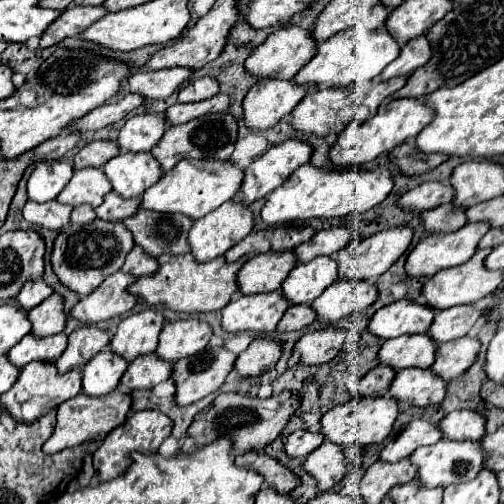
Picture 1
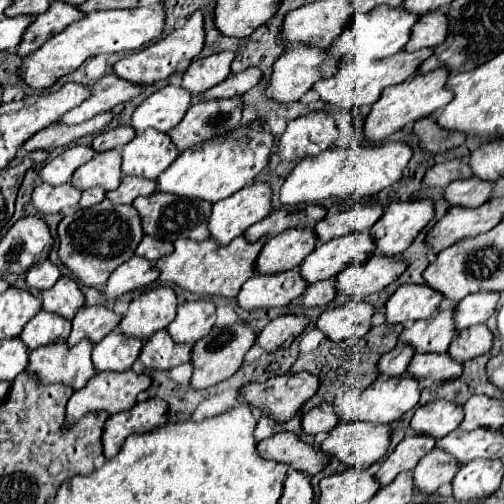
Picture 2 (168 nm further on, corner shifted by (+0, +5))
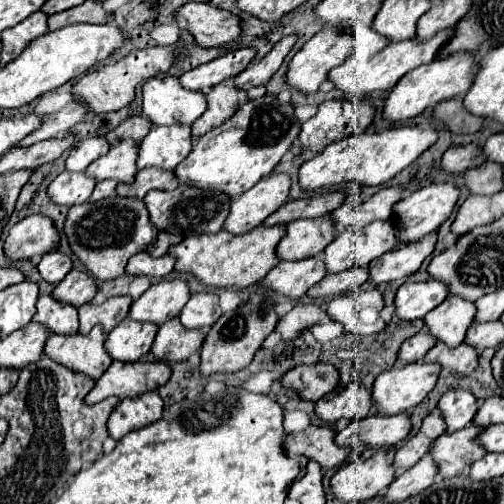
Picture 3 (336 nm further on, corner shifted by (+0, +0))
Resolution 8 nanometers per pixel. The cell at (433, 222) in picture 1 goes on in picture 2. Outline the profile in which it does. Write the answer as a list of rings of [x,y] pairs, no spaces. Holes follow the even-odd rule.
[[[468,178],[468,180],[456,180],[452,182],[446,192],[444,198],[450,206],[462,206],[462,208],[478,208],[482,206],[492,192],[492,184],[490,182],[482,182],[478,178]]]

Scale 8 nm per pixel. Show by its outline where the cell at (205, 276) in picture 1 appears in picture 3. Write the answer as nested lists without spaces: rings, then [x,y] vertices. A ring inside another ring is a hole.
[[[258,225],[246,235],[228,235],[228,231],[218,231],[214,235],[190,235],[182,243],[170,247],[170,255],[176,257],[176,271],[188,271],[198,277],[202,285],[208,287],[248,287],[262,281],[272,267],[280,263],[276,247],[286,235],[282,225],[264,227]]]

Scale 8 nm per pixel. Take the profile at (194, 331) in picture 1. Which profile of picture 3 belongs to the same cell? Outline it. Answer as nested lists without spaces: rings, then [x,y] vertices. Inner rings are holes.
[[[200,291],[190,297],[180,313],[180,321],[186,329],[206,329],[222,315],[218,295],[214,291]]]

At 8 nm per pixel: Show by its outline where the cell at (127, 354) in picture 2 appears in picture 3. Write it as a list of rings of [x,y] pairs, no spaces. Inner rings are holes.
[[[130,317],[120,321],[106,339],[106,349],[112,359],[134,363],[144,353],[150,351],[154,337],[158,333],[158,325],[154,323],[138,323]]]

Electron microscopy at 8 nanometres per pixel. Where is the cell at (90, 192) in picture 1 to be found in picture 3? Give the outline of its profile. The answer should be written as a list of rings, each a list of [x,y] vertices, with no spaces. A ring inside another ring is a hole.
[[[124,139],[118,145],[114,145],[106,155],[102,155],[94,163],[90,163],[86,173],[90,177],[94,177],[96,181],[116,179],[120,183],[132,183],[134,175],[138,173],[136,159],[134,159],[134,167],[132,167],[132,157],[136,151],[138,151],[138,141]]]

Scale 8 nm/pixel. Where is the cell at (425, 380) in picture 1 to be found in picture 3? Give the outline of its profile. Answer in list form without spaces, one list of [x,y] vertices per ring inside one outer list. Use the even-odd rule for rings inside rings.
[[[438,343],[434,349],[430,349],[424,357],[428,363],[440,363],[442,367],[456,371],[460,375],[468,375],[478,365],[478,351],[466,343],[460,343],[458,347],[446,347],[444,343]]]

